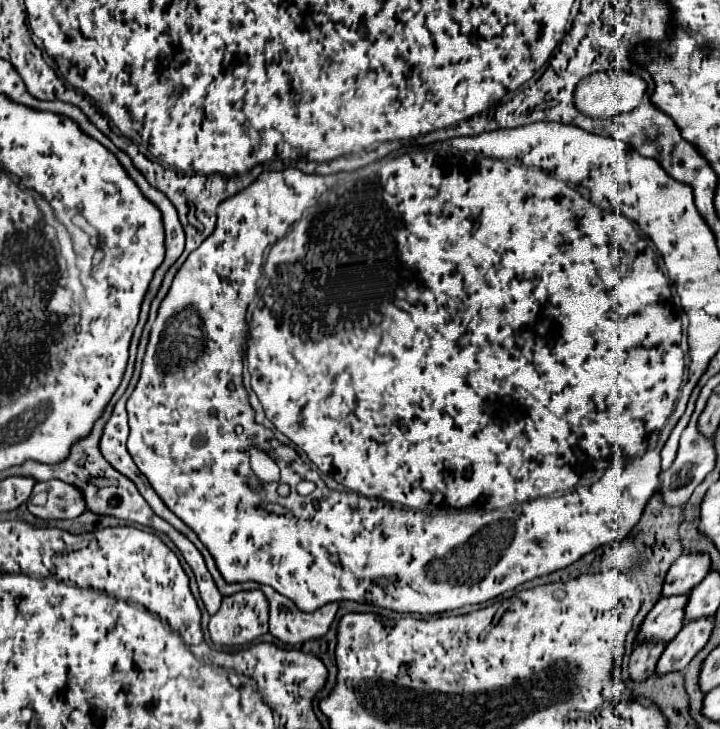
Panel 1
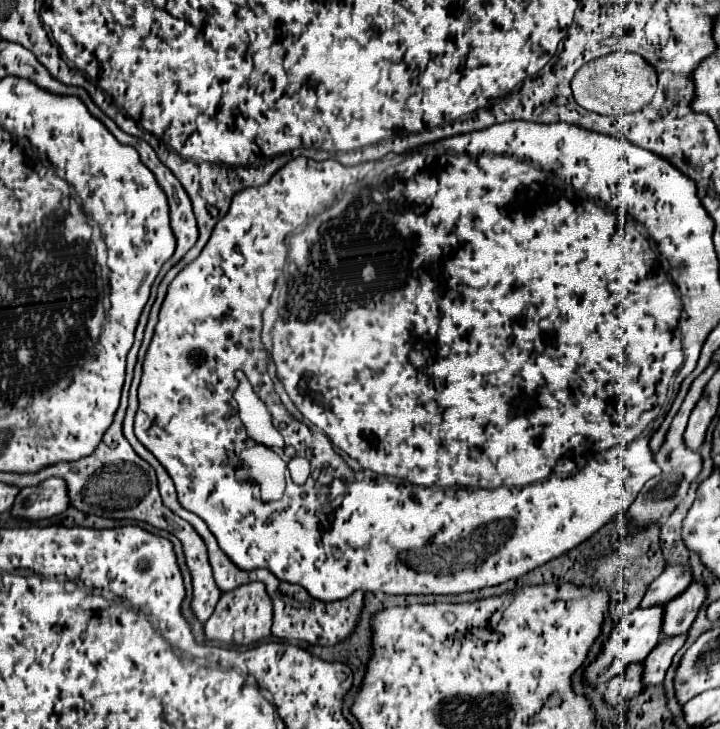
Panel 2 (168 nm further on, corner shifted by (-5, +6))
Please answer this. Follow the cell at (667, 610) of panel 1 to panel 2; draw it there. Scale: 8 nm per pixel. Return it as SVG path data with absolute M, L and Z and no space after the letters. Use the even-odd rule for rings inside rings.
M648 607L648 609L634 609L628 613L612 631L612 635L606 639L602 651L598 657L586 667L584 671L584 683L586 685L600 685L610 681L612 677L620 675L626 665L638 663L646 659L646 653L650 653L658 643L660 643L660 629L662 629L662 607Z

